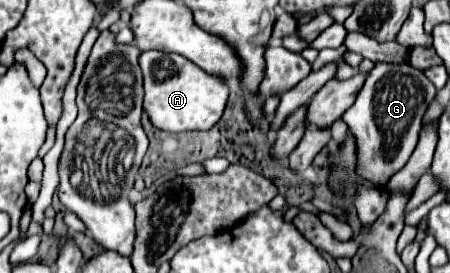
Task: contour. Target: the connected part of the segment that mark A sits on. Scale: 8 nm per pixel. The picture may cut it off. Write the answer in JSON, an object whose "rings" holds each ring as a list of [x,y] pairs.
{"rings":[[[141,51],[139,65],[143,71],[145,87],[143,109],[149,115],[153,127],[169,133],[207,131],[221,119],[229,87],[219,77],[205,73],[203,69],[199,69],[177,53]]]}

